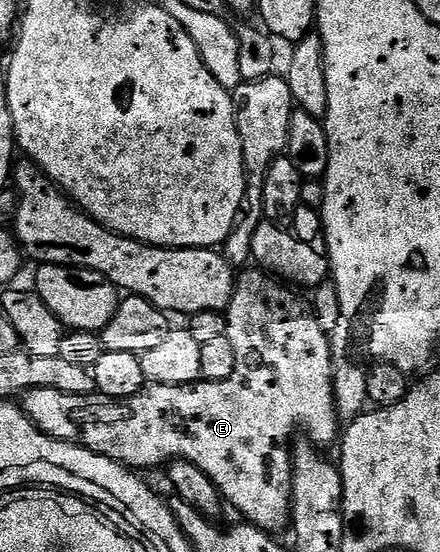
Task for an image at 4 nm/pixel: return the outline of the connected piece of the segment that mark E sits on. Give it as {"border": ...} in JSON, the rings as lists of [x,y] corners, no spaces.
{"border":[[[263,270],[254,271],[240,271],[238,273],[235,282],[235,293],[231,295],[231,300],[227,303],[225,309],[226,336],[229,338],[229,342],[233,342],[233,350],[237,350],[237,366],[233,366],[233,374],[229,374],[229,378],[225,378],[225,382],[209,382],[208,380],[200,379],[194,384],[148,383],[140,392],[124,400],[114,400],[108,396],[100,396],[98,394],[70,396],[69,394],[61,394],[61,390],[38,388],[37,390],[29,390],[22,393],[21,407],[23,411],[49,438],[64,440],[67,444],[75,444],[79,448],[96,452],[98,456],[115,460],[125,468],[132,470],[155,468],[158,464],[163,466],[173,460],[193,462],[193,466],[197,466],[200,470],[205,470],[205,474],[209,474],[209,478],[217,486],[220,496],[223,497],[230,507],[232,504],[243,515],[240,517],[246,523],[257,525],[263,532],[279,534],[282,528],[286,529],[288,527],[291,519],[291,453],[287,449],[289,441],[296,435],[294,432],[300,428],[303,431],[300,433],[305,434],[306,439],[316,446],[331,444],[334,440],[336,443],[341,436],[341,424],[339,428],[341,417],[335,405],[333,370],[331,369],[331,342],[328,333],[323,332],[321,326],[317,326],[315,313],[311,311],[310,303],[306,299],[302,300],[297,293],[290,292],[290,290],[295,290],[284,286],[278,279],[268,275],[267,272]]]}

